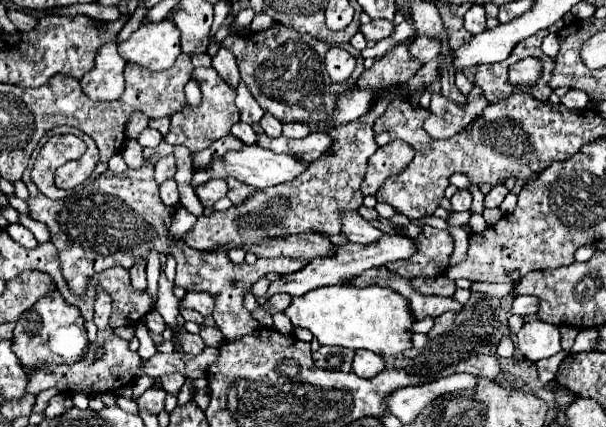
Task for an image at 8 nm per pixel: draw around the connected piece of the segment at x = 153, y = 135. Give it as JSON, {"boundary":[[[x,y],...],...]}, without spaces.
{"boundary":[[[146,127],[146,129],[138,135],[138,143],[140,143],[142,147],[158,147],[158,143],[160,143],[160,141],[162,141],[160,131],[150,129],[150,127]]]}

